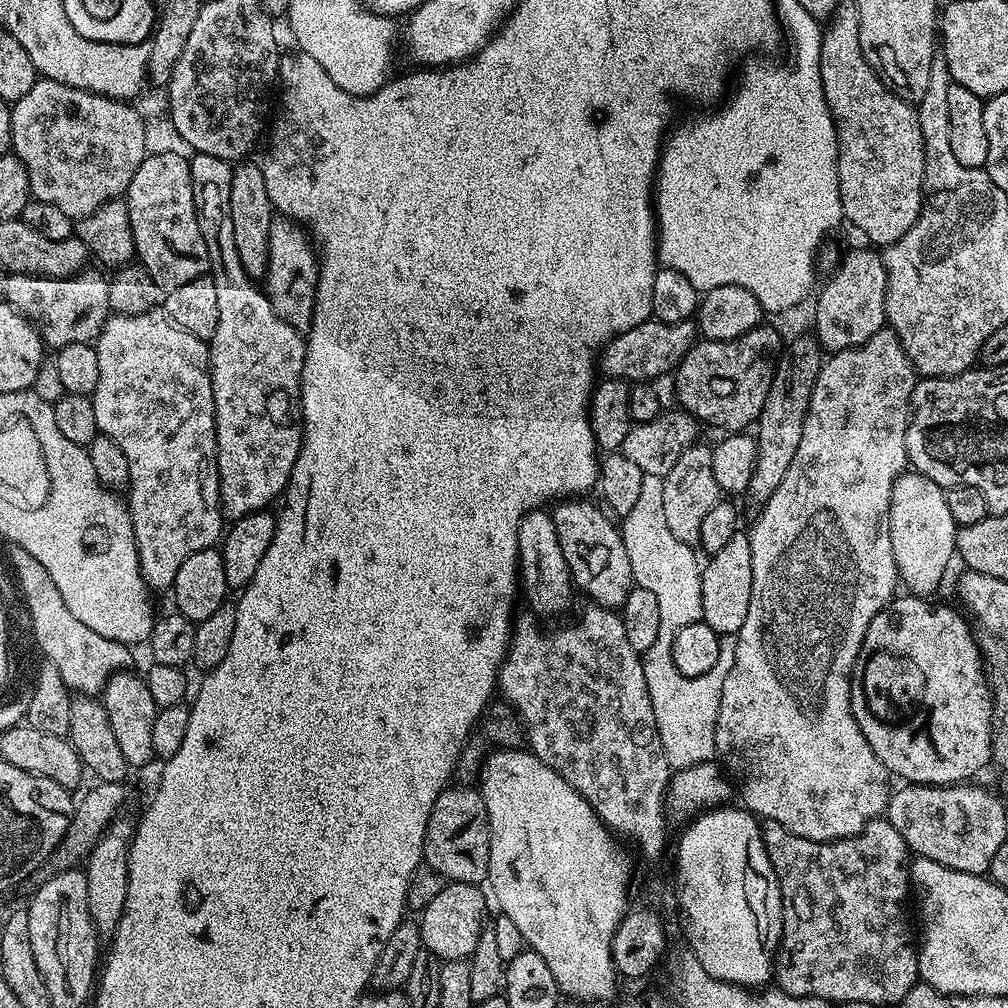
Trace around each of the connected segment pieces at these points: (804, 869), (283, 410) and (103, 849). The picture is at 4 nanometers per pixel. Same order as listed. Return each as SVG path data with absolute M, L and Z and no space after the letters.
M877 818L863 828L857 836L848 836L844 840L807 840L795 836L786 826L773 820L764 820L760 829L760 837L764 843L766 854L772 863L774 874L780 883L780 897L784 907L784 930L780 937L780 946L774 957L774 980L779 991L786 996L817 996L827 1002L837 1000L841 1006L848 1003L870 1003L899 1005L900 999L918 983L918 969L916 967L917 949L914 940L908 937L908 912L904 909L904 899L910 896L910 853L902 834L894 830L894 826L886 818Z
M195 153L190 160L190 178L194 186L194 202L198 214L198 226L202 230L202 238L206 238L208 251L208 267L214 286L218 293L218 330L214 330L214 338L207 341L208 365L212 379L212 393L214 394L214 410L216 411L216 461L220 475L220 510L225 521L241 520L246 514L263 512L269 507L272 499L279 497L288 487L288 479L294 470L294 462L300 453L302 438L304 437L304 419L300 417L300 375L306 358L306 340L301 329L290 326L278 314L274 314L274 306L268 301L267 295L258 287L257 281L246 274L242 268L242 261L238 258L238 246L234 244L234 225L230 223L230 178L233 165L222 158L214 158L210 154Z
M121 814L108 825L108 829L102 833L89 852L86 867L83 869L90 916L96 927L97 937L104 942L111 941L113 934L116 933L116 927L126 906L128 851L132 845L134 831L133 821L128 821L126 817L127 815Z

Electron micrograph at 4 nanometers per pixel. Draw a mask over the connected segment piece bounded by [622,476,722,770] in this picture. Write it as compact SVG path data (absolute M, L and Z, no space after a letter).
M661 477L642 478L642 494L638 502L630 509L630 514L622 518L622 535L626 554L630 554L635 587L654 590L654 594L658 594L658 635L654 637L650 650L643 652L642 659L646 686L669 769L679 770L717 759L716 719L722 698L722 679L687 676L674 666L674 634L704 618L700 581L702 564L692 553L695 552L693 545L678 542L678 538L670 534L670 526L666 526L666 513L662 506L663 485Z

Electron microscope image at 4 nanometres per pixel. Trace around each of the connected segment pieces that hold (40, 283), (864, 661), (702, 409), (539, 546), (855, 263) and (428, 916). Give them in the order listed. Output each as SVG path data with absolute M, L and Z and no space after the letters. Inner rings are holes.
M91 270L62 278L9 274L2 296L10 307L34 325L41 340L52 350L70 346L70 342L92 344L110 315L108 280Z
M911 594L897 595L870 622L864 635L864 644L858 650L856 664L852 668L852 713L858 730L870 742L870 750L883 762L893 777L901 776L908 784L939 784L947 786L971 781L984 767L988 768L992 757L992 706L993 697L986 675L986 664L982 659L982 648L968 629L969 621L959 616L952 608L931 608L927 599Z
M767 326L750 330L733 340L701 339L692 345L692 349L676 367L676 400L680 403L677 405L689 416L695 416L701 425L709 424L712 428L721 428L721 433L724 434L736 434L741 430L748 430L748 427L751 429L760 416L781 351L782 339L780 340L774 329Z
M537 510L527 512L518 526L518 550L520 551L520 566L518 569L522 588L532 595L532 604L540 612L560 612L572 600L574 581L572 572L568 569L566 558L562 554L562 546L558 542L558 530L554 530L554 522L547 511Z
M863 246L857 252L839 261L833 276L815 297L816 329L814 335L825 353L841 352L865 344L878 329L885 327L886 294L888 275L883 255L871 247ZM872 251L872 252L871 252Z
M445 883L423 911L419 913L420 937L427 951L434 953L442 962L445 960L468 960L478 946L484 920L484 896L474 884Z

